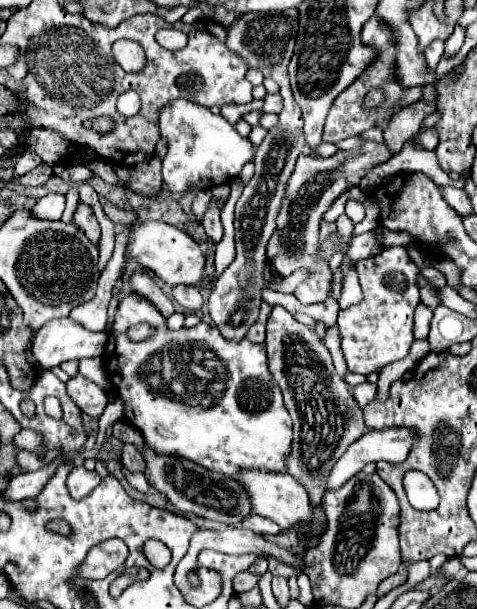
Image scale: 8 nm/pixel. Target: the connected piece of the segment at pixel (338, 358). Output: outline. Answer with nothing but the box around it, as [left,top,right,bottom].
[323,323,347,379]

